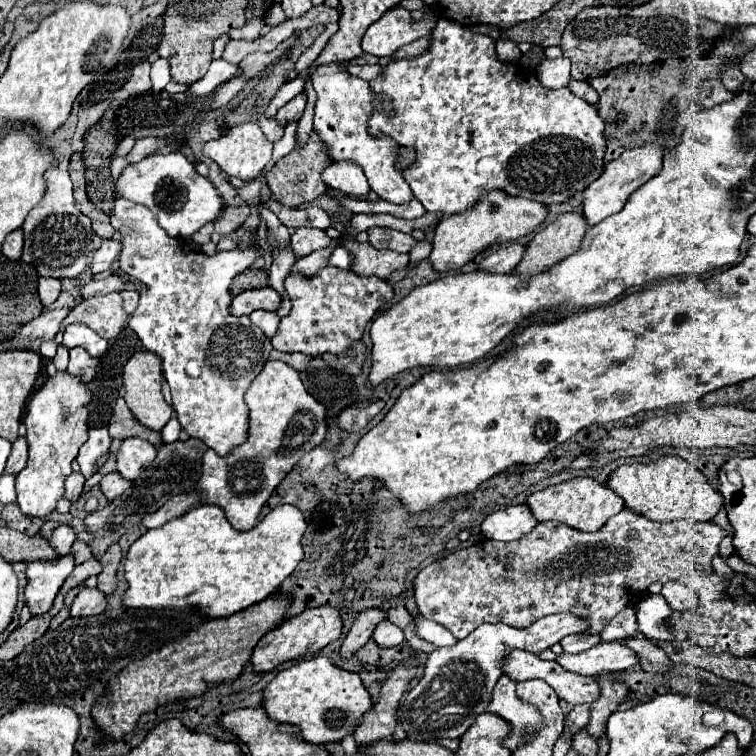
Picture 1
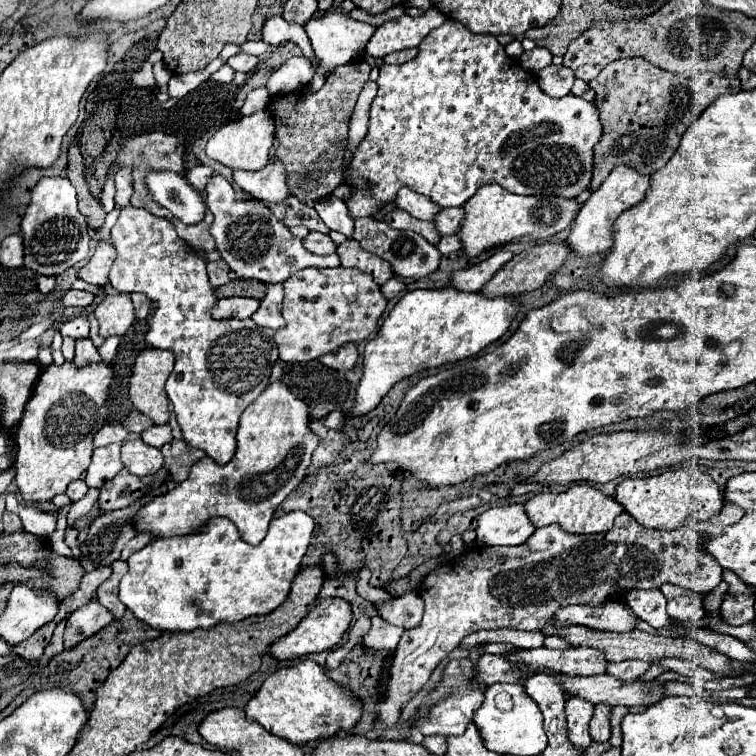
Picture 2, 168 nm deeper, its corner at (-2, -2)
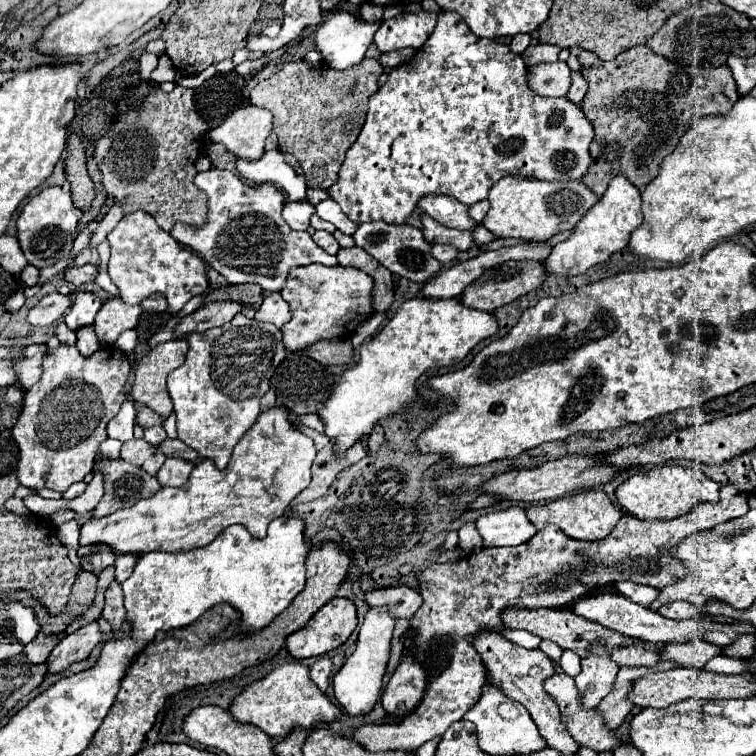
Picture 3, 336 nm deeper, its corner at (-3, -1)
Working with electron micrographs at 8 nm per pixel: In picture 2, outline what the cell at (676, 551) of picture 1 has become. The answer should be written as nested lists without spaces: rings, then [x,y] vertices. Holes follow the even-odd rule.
[[[724,505],[720,515],[710,521],[692,519],[680,529],[660,531],[648,529],[636,523],[636,519],[628,513],[622,513],[614,527],[606,533],[594,535],[572,535],[566,533],[560,525],[546,525],[532,533],[532,537],[516,547],[480,547],[472,549],[454,561],[436,567],[426,575],[420,587],[420,597],[424,599],[426,611],[420,627],[404,631],[394,659],[390,667],[390,679],[386,687],[386,695],[380,699],[378,723],[382,727],[394,727],[400,719],[402,707],[422,689],[422,685],[430,679],[436,665],[446,657],[448,651],[458,647],[458,643],[470,633],[482,629],[518,629],[518,631],[540,631],[552,615],[566,605],[590,605],[600,607],[610,603],[610,595],[616,591],[630,589],[658,589],[662,583],[674,583],[686,591],[696,591],[700,595],[708,595],[722,579],[722,567],[704,551],[704,543],[724,533],[724,527],[738,523],[744,511],[736,505]]]

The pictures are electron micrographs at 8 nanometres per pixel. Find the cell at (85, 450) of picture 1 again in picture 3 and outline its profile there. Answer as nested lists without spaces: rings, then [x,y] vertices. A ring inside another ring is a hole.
[[[123,402],[119,414],[109,422],[107,432],[109,438],[117,438],[121,442],[133,438],[133,428],[135,428],[135,406],[133,402]]]

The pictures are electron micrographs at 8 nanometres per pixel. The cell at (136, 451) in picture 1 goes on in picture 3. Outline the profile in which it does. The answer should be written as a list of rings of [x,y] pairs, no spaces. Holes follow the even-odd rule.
[[[135,438],[129,442],[123,442],[119,456],[125,462],[135,464],[149,474],[157,474],[165,462],[165,454],[157,446],[151,446],[145,440],[135,440]]]

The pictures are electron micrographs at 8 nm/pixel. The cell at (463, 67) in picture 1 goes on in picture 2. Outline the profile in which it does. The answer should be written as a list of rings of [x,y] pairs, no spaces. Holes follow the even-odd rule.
[[[446,19],[444,25],[440,25],[436,31],[430,31],[430,35],[418,45],[418,57],[402,63],[402,65],[380,65],[380,77],[378,77],[378,95],[372,101],[370,107],[370,127],[366,133],[366,139],[360,143],[358,151],[354,153],[354,159],[350,163],[350,173],[352,173],[352,181],[358,193],[354,193],[346,205],[348,205],[348,213],[356,219],[356,217],[368,217],[374,215],[378,211],[378,207],[382,203],[388,203],[396,197],[396,191],[406,185],[416,193],[426,195],[428,199],[432,199],[436,205],[440,207],[462,207],[480,187],[490,185],[490,183],[498,183],[504,189],[508,189],[510,193],[520,193],[520,195],[560,195],[566,199],[578,197],[584,189],[590,187],[592,181],[592,165],[594,165],[594,145],[598,143],[600,135],[602,135],[602,125],[598,121],[598,111],[594,103],[588,103],[572,93],[554,99],[548,97],[536,83],[536,77],[528,71],[524,71],[514,59],[510,59],[504,53],[504,47],[496,41],[494,35],[486,35],[486,33],[472,33],[468,27],[464,27],[462,23],[454,21],[454,19]]]

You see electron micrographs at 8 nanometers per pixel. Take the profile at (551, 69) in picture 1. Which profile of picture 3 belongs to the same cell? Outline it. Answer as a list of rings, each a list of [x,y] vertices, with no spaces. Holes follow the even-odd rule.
[[[541,62],[527,66],[527,84],[539,96],[565,96],[571,86],[571,70],[565,62]]]

